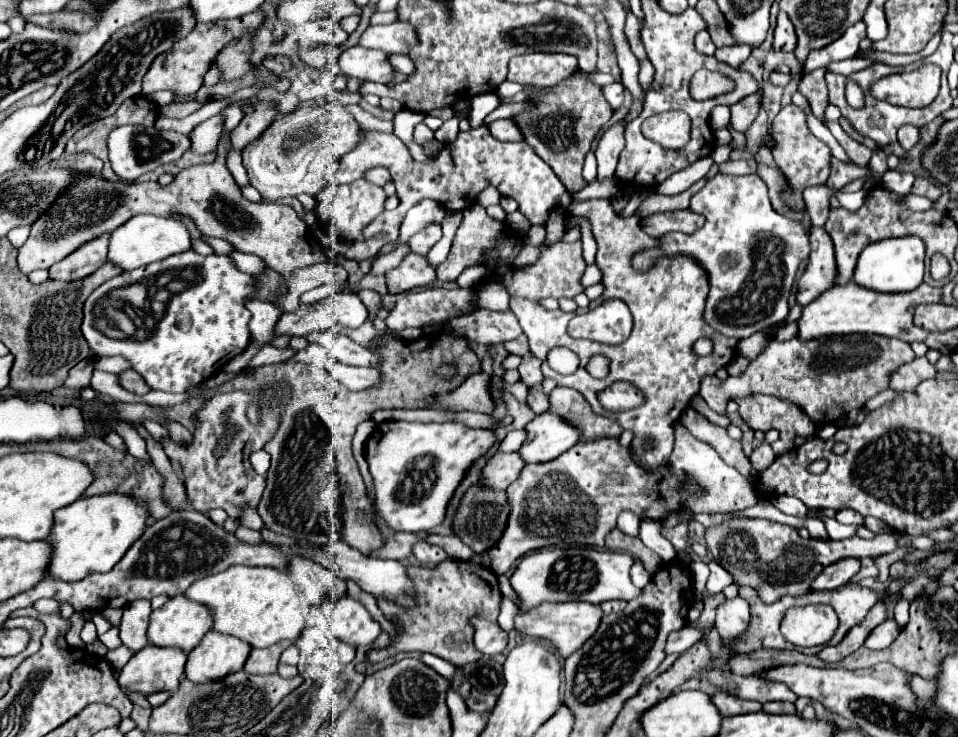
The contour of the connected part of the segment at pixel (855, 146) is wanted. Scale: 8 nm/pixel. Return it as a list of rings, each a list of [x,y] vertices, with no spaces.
[[[833,121],[833,123],[827,123],[827,127],[829,127],[829,131],[833,133],[833,137],[841,143],[841,147],[845,149],[845,153],[849,155],[849,159],[855,163],[855,165],[861,165],[861,167],[865,167],[867,163],[869,163],[873,151],[865,145],[861,145],[861,143],[857,143],[855,139],[851,139],[843,129],[841,129],[841,125],[837,123],[837,121]]]

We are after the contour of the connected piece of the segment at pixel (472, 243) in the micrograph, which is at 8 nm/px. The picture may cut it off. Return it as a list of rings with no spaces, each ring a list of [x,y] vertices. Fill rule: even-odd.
[[[473,203],[471,207],[467,207],[463,211],[463,221],[461,221],[457,233],[455,233],[455,239],[453,239],[453,245],[451,245],[451,253],[449,253],[447,261],[437,267],[437,279],[439,281],[455,281],[457,275],[465,267],[475,265],[475,263],[483,263],[483,253],[495,245],[495,241],[497,241],[495,237],[499,237],[499,233],[503,229],[505,229],[505,223],[493,221],[491,217],[487,217],[485,207],[481,207],[479,203]]]

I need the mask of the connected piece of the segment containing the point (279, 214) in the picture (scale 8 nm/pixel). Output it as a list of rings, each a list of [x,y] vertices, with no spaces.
[[[231,133],[221,135],[217,157],[213,163],[193,165],[183,169],[175,181],[167,187],[147,181],[147,183],[121,183],[107,181],[95,171],[91,181],[75,185],[71,193],[63,193],[35,225],[31,225],[31,235],[19,249],[19,269],[27,275],[35,269],[49,269],[57,261],[63,261],[67,253],[79,249],[95,237],[115,231],[119,225],[127,223],[133,215],[153,213],[161,217],[185,215],[189,217],[201,235],[219,237],[229,241],[237,251],[257,255],[267,267],[275,269],[283,277],[289,277],[295,269],[325,261],[323,247],[317,239],[309,239],[309,227],[303,219],[289,207],[279,203],[251,203],[241,195],[239,185],[233,181],[225,159],[231,149]]]

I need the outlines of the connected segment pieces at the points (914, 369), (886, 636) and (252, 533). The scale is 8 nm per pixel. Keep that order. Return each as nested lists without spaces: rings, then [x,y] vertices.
[[[915,357],[911,363],[901,365],[901,369],[897,369],[891,375],[891,389],[895,391],[915,391],[917,385],[925,379],[935,377],[935,367],[927,361],[927,357]]]
[[[887,619],[875,631],[869,633],[869,637],[865,639],[865,647],[867,649],[887,649],[895,641],[897,635],[899,635],[897,623],[893,619]]]
[[[240,525],[240,527],[235,531],[235,536],[248,544],[257,544],[261,541],[261,533],[260,531],[249,529]]]

